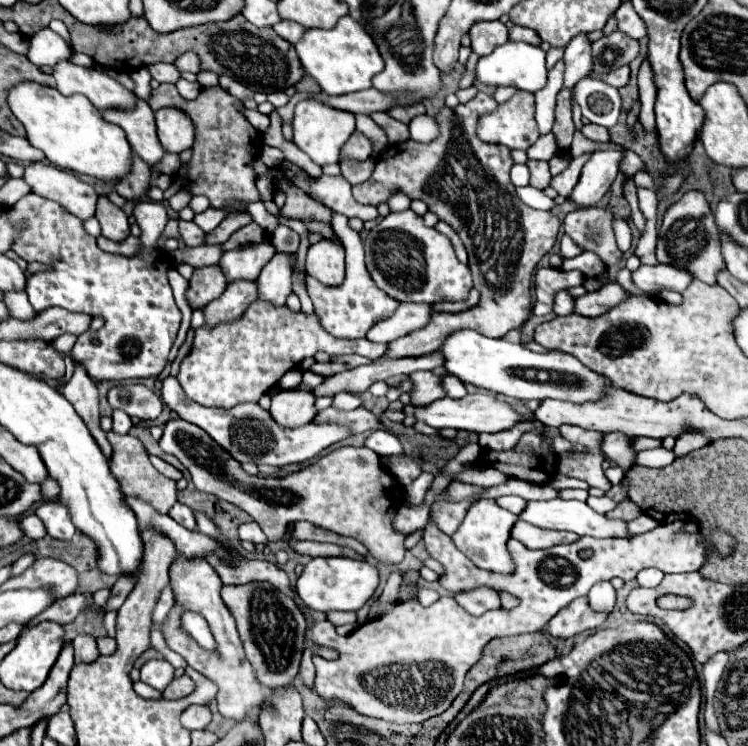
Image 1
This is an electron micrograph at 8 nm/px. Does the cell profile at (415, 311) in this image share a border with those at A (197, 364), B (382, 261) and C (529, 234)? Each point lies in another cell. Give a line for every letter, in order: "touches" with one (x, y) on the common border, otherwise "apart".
A: touches (375, 342)
B: touches (416, 302)
C: touches (413, 330)

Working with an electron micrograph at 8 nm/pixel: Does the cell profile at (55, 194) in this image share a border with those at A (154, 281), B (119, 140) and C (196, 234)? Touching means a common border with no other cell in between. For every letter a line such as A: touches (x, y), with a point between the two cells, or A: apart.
A: touches (59, 204)
B: touches (60, 168)
C: apart

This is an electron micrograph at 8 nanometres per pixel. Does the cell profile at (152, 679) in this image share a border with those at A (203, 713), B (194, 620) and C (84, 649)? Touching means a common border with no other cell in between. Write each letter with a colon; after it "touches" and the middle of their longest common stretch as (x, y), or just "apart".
A: apart
B: apart
C: apart

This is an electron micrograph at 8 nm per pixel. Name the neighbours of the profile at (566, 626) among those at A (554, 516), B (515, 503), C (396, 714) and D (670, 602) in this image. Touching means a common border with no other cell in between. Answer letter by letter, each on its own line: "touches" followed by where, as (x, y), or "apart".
A: apart
B: apart
C: touches (566, 606)
D: apart

